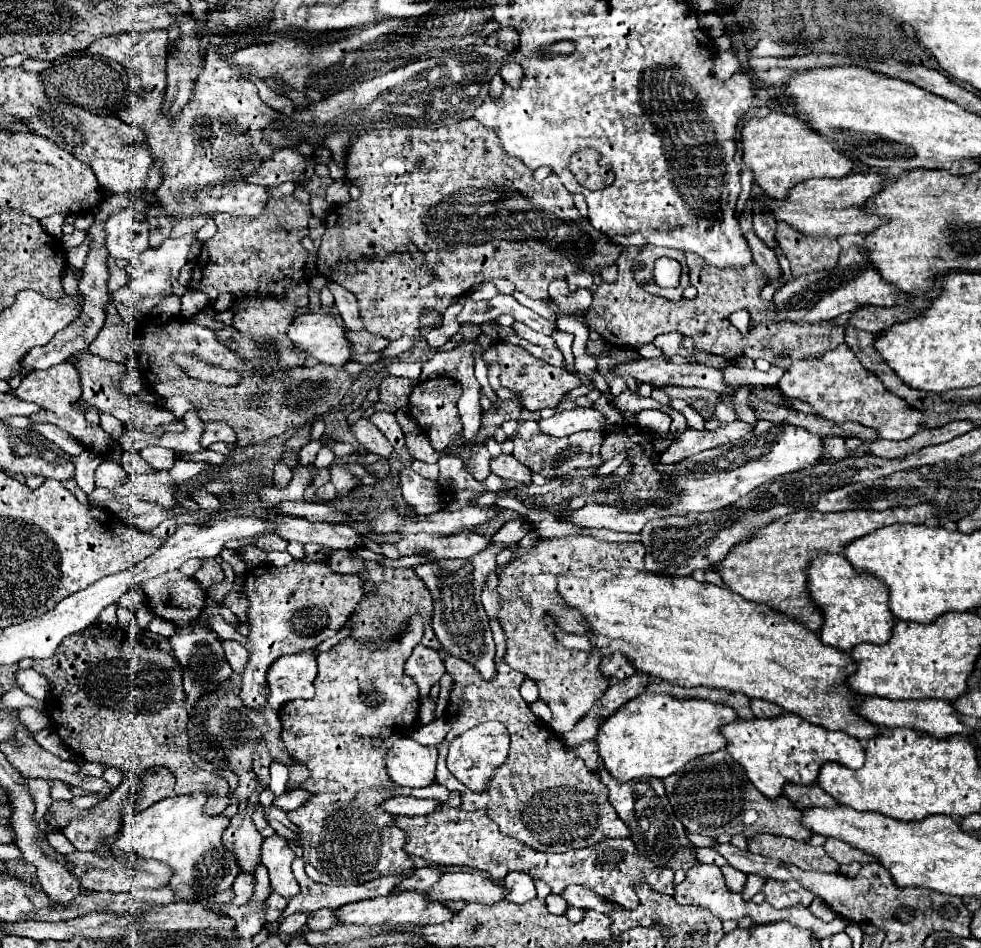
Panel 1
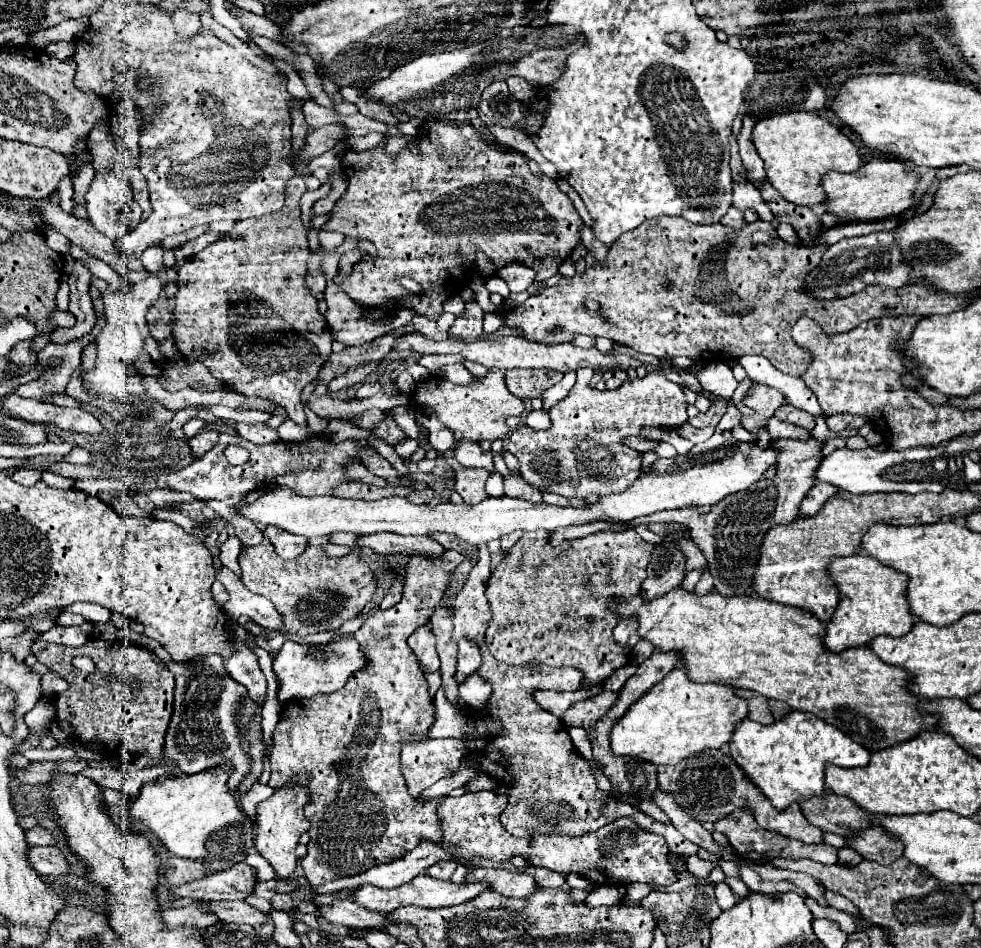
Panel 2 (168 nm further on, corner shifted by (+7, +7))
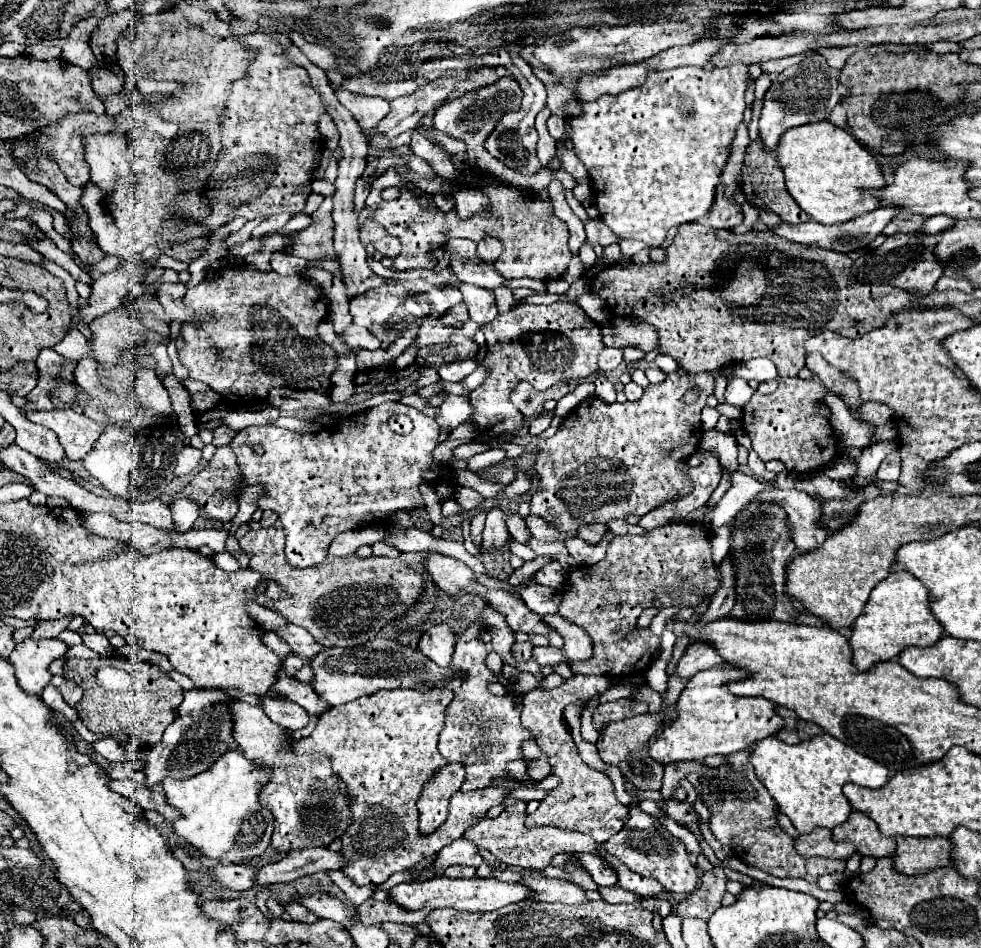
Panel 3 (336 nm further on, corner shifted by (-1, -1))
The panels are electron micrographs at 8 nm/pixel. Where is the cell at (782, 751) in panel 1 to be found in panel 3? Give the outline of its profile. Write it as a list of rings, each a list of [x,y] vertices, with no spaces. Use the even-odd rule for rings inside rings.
[[[830,734],[816,736],[810,742],[800,742],[796,746],[784,744],[776,736],[766,738],[764,742],[756,742],[750,762],[756,768],[760,782],[768,788],[770,796],[780,806],[780,812],[790,818],[800,834],[810,834],[814,828],[832,830],[848,820],[852,806],[842,792],[844,784],[852,782],[876,790],[886,786],[890,780],[886,766],[856,752]]]

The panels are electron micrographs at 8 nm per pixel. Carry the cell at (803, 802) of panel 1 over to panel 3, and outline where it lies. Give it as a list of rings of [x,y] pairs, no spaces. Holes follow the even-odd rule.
[[[852,812],[852,818],[844,822],[844,826],[836,826],[832,830],[836,842],[846,840],[852,842],[862,856],[872,856],[872,858],[884,858],[884,856],[894,856],[896,852],[896,840],[894,838],[884,838],[872,818],[868,818],[862,812]]]

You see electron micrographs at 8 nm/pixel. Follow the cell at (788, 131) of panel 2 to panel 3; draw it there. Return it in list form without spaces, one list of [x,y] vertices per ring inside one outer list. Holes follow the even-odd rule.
[[[822,120],[788,130],[780,140],[778,160],[786,176],[786,188],[800,208],[820,224],[842,224],[880,208],[880,198],[866,190],[880,190],[886,180],[874,156],[846,130]]]

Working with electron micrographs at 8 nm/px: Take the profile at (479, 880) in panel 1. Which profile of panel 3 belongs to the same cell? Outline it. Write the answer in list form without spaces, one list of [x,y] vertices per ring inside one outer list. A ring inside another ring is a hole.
[[[536,876],[522,880],[530,890],[532,898],[540,902],[560,902],[560,904],[584,904],[588,902],[586,892],[568,880],[560,878],[546,878],[546,876]]]

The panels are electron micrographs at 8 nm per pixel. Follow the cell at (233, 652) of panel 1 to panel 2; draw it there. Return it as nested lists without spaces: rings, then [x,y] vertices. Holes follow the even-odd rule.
[[[236,644],[232,656],[226,662],[226,672],[240,684],[248,688],[248,694],[254,702],[262,704],[266,696],[266,678],[258,666],[258,658],[244,646]]]

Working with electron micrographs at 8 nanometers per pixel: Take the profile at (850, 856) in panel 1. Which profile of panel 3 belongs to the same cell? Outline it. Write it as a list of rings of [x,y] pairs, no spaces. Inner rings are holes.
[[[896,838],[898,850],[892,856],[902,874],[926,874],[936,868],[954,866],[952,842],[948,838]]]

